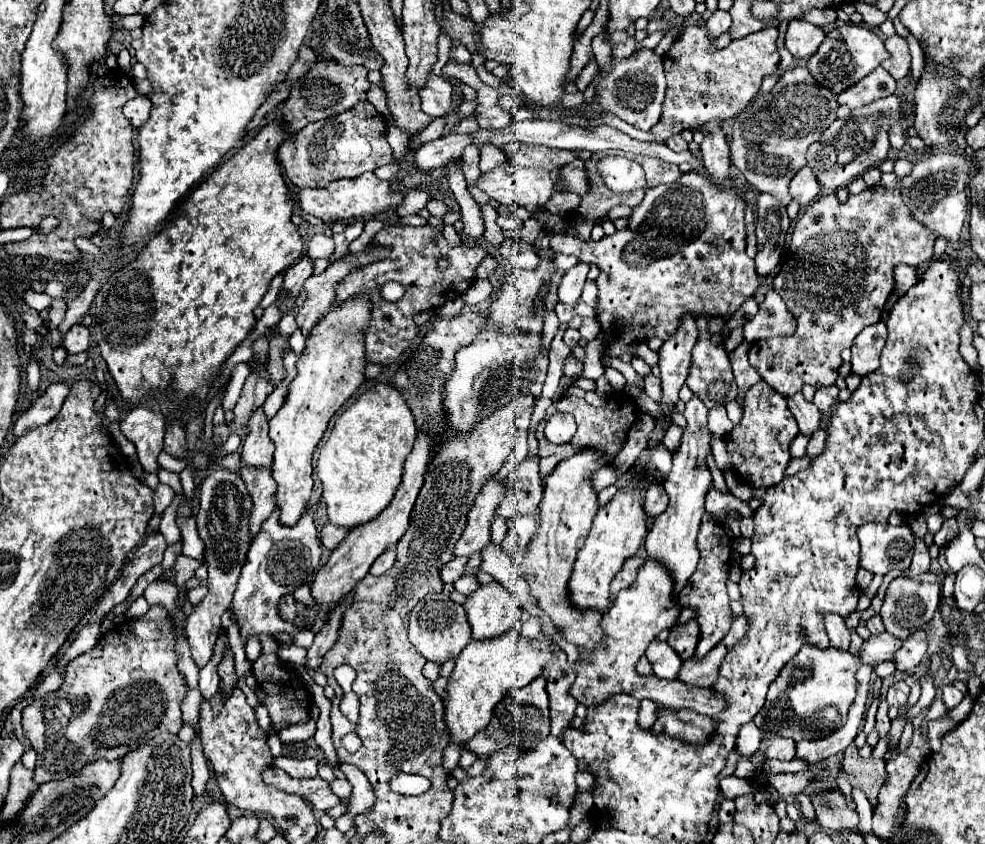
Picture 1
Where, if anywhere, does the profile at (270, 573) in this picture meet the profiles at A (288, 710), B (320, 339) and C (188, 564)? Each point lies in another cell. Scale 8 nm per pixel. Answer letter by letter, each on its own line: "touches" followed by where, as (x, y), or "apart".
A: touches (263, 633)
B: touches (285, 523)
C: apart

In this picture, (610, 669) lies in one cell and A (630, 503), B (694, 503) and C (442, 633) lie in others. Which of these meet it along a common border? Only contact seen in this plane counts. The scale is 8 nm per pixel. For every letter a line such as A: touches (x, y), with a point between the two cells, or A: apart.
A: touches (610, 606)
B: touches (667, 570)
C: apart

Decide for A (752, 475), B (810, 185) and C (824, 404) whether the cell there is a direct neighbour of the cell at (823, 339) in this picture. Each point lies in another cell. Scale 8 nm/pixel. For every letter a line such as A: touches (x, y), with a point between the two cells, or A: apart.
A: touches (772, 387)
B: touches (812, 200)
C: touches (825, 387)

